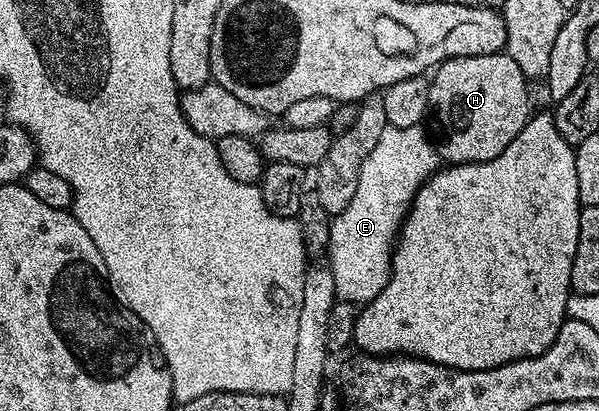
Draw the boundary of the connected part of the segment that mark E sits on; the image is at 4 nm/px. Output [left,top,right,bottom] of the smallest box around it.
[327,126,438,305]

